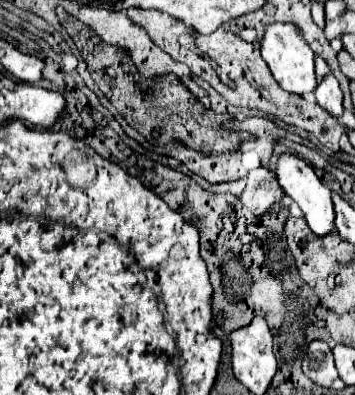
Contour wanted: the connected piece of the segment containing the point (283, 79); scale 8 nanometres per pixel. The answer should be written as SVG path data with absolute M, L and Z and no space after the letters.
M271 24L265 30L265 38L261 42L261 56L267 62L273 78L279 86L291 94L303 96L305 92L313 92L317 78L315 78L315 54L307 46L305 38L301 36L299 28L293 24Z

